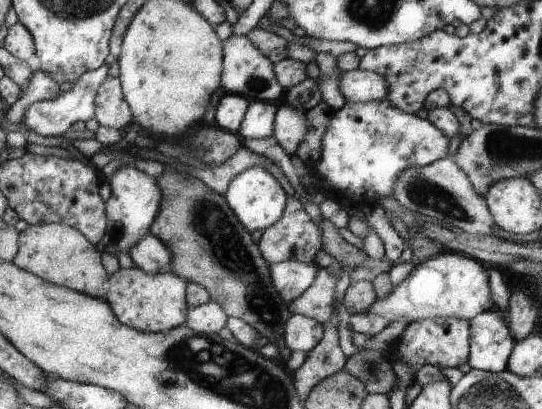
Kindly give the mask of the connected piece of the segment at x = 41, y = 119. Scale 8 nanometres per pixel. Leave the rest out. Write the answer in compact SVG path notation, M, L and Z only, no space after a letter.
M104 63L99 69L92 72L84 73L79 81L73 85L68 92L63 92L57 99L33 102L26 111L24 125L26 130L31 129L43 136L61 136L69 130L75 121L89 121L96 117L96 97L100 90L101 84L104 83L108 76L109 64Z

